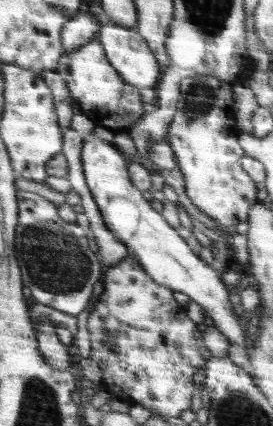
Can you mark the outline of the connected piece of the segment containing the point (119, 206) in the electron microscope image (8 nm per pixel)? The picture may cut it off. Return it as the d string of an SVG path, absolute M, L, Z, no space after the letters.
M90 133L84 137L82 145L82 167L85 181L101 214L104 226L127 248L127 257L135 258L156 283L185 293L201 306L205 315L211 317L213 325L228 336L230 350L228 358L236 365L250 367L250 353L244 341L244 332L228 303L228 291L220 275L206 265L186 241L164 221L164 217L152 209L152 205L142 197L140 189L126 171L126 161L112 143Z

